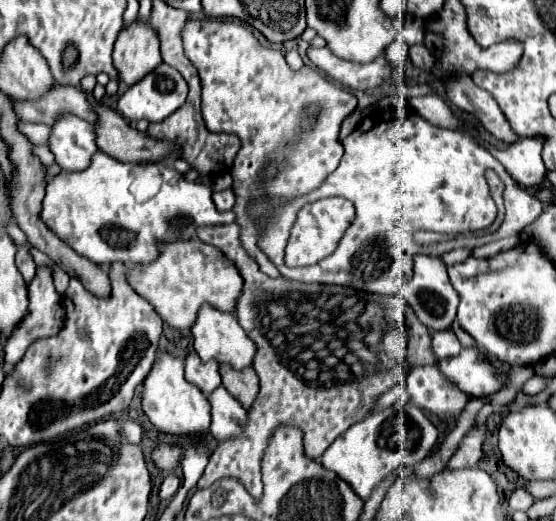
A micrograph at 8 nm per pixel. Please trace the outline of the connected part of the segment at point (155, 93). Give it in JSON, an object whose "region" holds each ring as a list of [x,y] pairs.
{"region":[[[160,63],[154,71],[150,71],[146,77],[142,77],[140,81],[136,81],[134,85],[130,85],[118,99],[118,113],[126,119],[148,119],[150,123],[162,121],[168,115],[172,115],[180,105],[184,105],[188,95],[188,85],[184,81],[184,77],[170,67],[168,63]]]}

